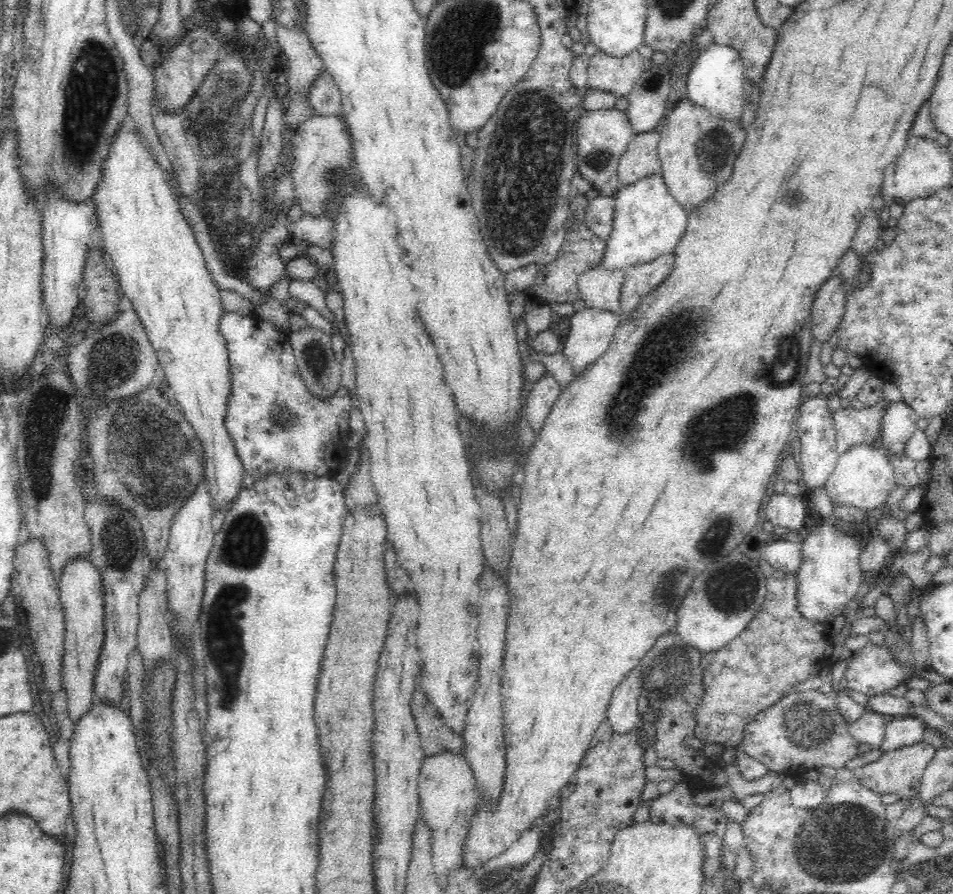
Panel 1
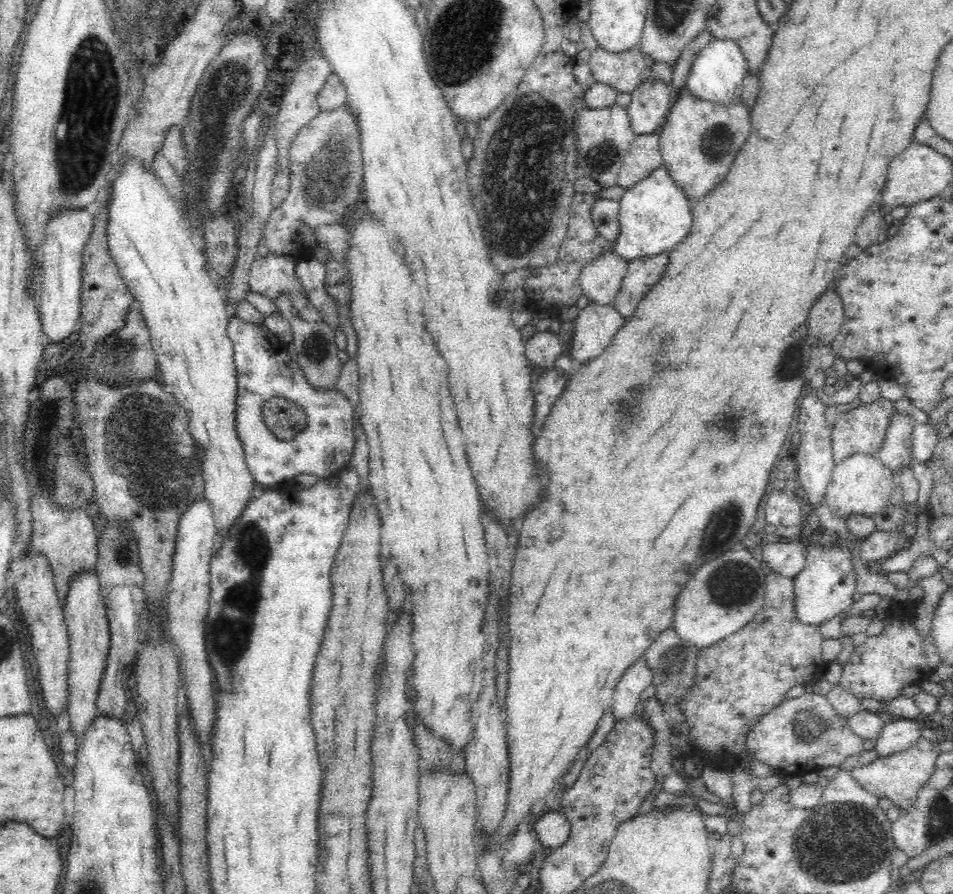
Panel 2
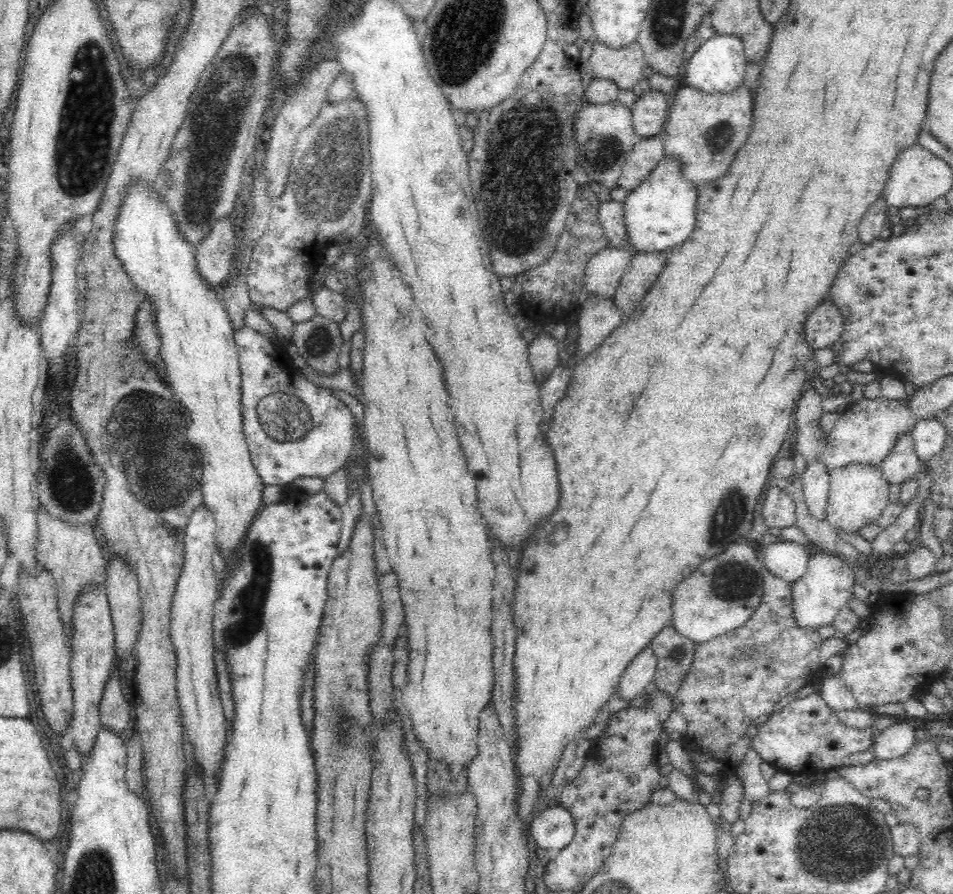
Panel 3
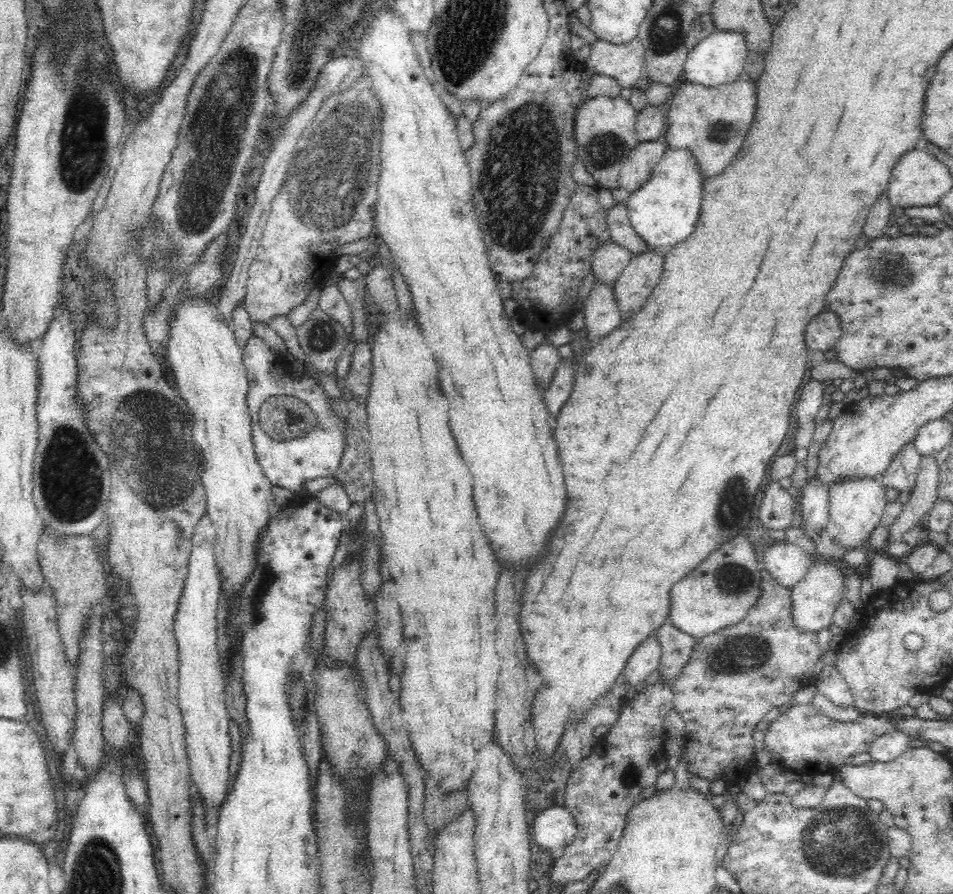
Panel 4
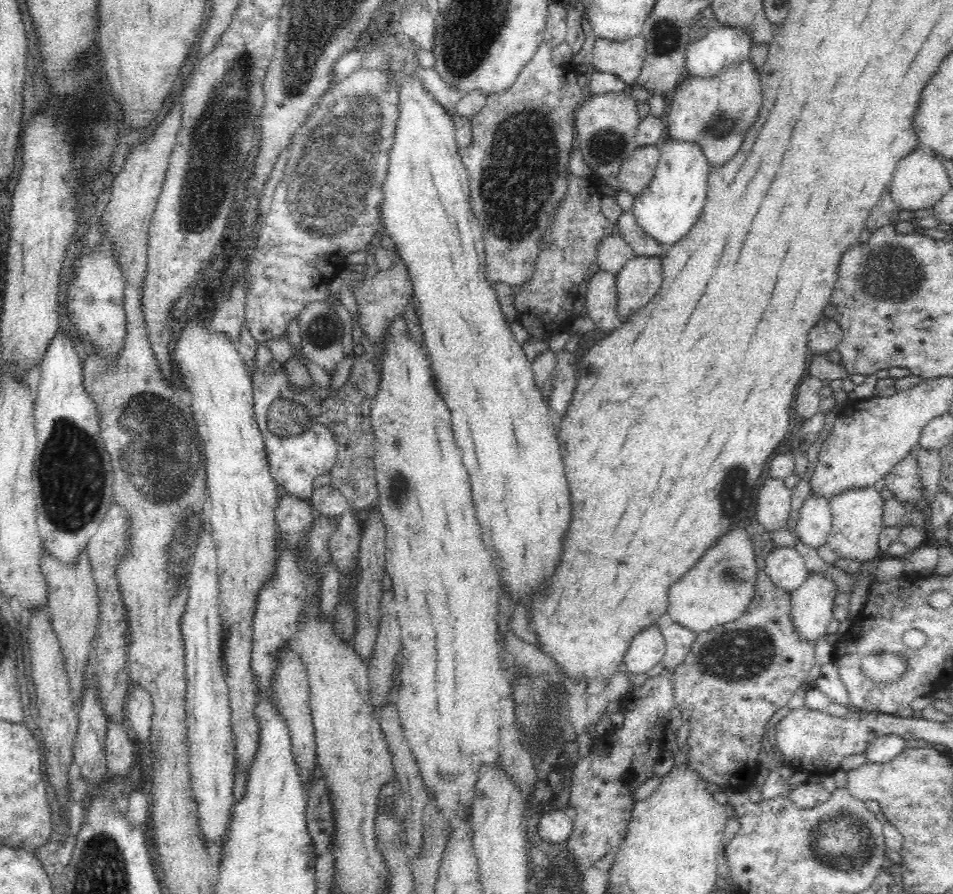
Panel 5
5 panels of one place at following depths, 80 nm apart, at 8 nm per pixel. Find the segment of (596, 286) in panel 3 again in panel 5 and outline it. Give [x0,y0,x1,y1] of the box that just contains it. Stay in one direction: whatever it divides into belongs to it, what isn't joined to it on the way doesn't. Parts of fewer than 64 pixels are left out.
[596,233,634,276]

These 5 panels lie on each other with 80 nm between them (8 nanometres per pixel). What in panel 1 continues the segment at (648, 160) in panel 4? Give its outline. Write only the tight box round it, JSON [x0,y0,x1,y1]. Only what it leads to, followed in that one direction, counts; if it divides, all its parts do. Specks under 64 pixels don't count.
[617,130,661,185]

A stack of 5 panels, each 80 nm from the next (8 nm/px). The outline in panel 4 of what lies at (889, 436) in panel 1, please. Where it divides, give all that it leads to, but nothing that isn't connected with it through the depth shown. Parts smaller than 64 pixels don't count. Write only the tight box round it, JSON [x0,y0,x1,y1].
[882,442,921,491]

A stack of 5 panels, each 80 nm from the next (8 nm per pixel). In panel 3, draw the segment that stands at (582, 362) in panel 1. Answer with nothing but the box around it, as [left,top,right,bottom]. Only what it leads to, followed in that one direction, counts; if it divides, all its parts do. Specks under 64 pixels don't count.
[574,296,623,358]

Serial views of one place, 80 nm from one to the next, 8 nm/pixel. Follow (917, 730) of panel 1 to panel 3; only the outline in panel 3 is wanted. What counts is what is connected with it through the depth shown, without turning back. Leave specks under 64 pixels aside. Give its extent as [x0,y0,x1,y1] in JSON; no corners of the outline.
[874,722,917,760]

